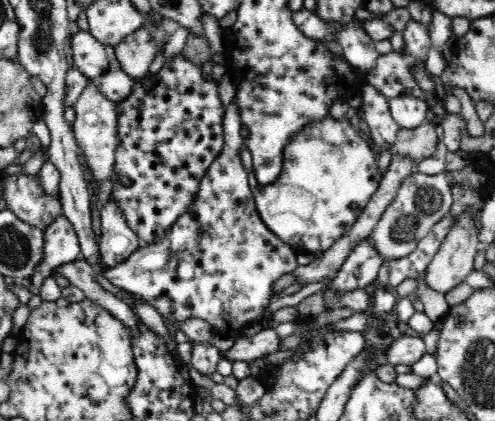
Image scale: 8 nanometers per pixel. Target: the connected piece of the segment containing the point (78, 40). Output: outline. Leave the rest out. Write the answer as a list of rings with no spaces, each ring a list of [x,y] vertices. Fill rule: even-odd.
[[[79,31],[71,38],[73,64],[89,79],[100,77],[109,69],[105,46],[89,31]]]

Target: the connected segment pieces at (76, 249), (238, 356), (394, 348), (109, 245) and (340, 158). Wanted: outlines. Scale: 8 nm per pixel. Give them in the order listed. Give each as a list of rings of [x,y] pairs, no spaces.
[[[63,214],[58,216],[50,226],[46,226],[43,233],[44,260],[36,266],[34,274],[29,278],[34,287],[39,289],[44,279],[51,275],[51,271],[56,266],[70,264],[81,258],[78,235],[73,229],[73,224]]]
[[[266,326],[254,336],[242,336],[234,340],[227,351],[221,351],[222,359],[230,362],[251,362],[271,356],[278,352],[282,339],[278,337],[274,328]]]
[[[392,336],[388,341],[385,354],[386,364],[412,367],[415,362],[418,362],[426,354],[426,345],[422,336]]]
[[[110,194],[108,200],[101,206],[101,234],[98,236],[100,263],[106,268],[112,268],[124,262],[130,254],[140,247],[138,235],[130,228],[122,209],[116,205],[116,200]]]
[[[330,113],[324,120],[306,124],[284,148],[282,172],[274,182],[260,184],[254,175],[253,157],[248,149],[241,152],[244,169],[248,171],[248,183],[254,193],[254,202],[262,221],[284,244],[292,248],[304,248],[308,252],[328,250],[356,222],[358,215],[377,191],[383,171],[378,168],[378,152],[371,141],[353,127],[347,116],[334,119]]]

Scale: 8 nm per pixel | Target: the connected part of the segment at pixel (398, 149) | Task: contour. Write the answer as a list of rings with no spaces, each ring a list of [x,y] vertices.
[[[424,122],[418,128],[400,129],[392,146],[393,152],[409,156],[416,165],[433,156],[439,140],[434,127],[435,122]]]

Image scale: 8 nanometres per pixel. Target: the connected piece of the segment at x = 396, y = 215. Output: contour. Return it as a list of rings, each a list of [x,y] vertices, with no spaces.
[[[416,171],[402,180],[394,200],[381,214],[376,228],[370,230],[366,241],[378,249],[383,261],[408,256],[416,248],[417,241],[422,240],[446,212],[450,212],[452,204],[451,184],[445,172],[430,176]]]

